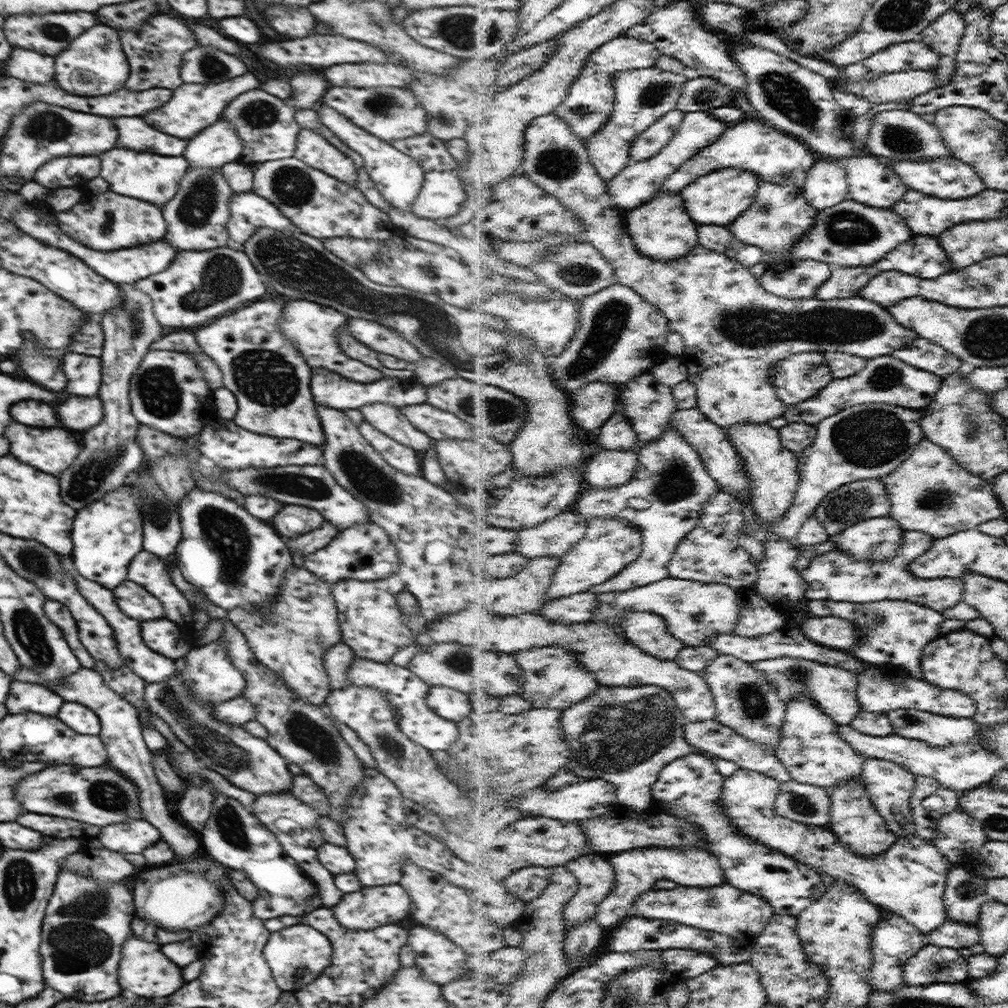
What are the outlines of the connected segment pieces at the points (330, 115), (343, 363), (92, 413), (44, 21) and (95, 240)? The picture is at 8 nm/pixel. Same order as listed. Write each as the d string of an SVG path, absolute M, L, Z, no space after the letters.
M324 106L317 113L320 122L326 128L329 128L336 134L346 146L349 146L354 152L362 156L365 169L369 177L374 181L380 194L384 197L384 200L400 210L410 211L425 179L425 172L420 163L414 161L414 158L411 158L409 155L402 154L400 150L390 146L390 143L387 141L366 132L366 130L362 130L362 127L348 120L346 116L333 108Z
M310 301L283 302L283 311L279 318L279 329L281 333L297 347L302 355L302 359L306 360L306 364L310 369L326 368L332 370L352 382L376 382L382 378L380 370L372 369L366 364L348 358L341 349L339 341L339 332L346 330L349 332L349 320L347 315L338 312L333 308L322 306L321 304Z
M70 396L58 408L58 418L64 428L70 430L88 430L102 420L102 402L100 398L74 398Z
M56 12L56 14L16 14L8 16L4 22L4 36L12 46L36 50L48 56L56 56L62 52L78 34L82 34L86 28L98 24L96 16L90 12Z
M114 192L82 198L76 206L72 206L70 216L68 212L58 212L58 226L64 234L72 236L80 244L102 252L156 242L164 238L167 229L160 206Z

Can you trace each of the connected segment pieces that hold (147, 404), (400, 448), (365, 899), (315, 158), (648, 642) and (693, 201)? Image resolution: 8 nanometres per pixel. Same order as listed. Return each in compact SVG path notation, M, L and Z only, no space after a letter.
M149 350L130 380L131 413L140 425L152 430L178 437L199 435L206 416L211 416L210 404L206 404L210 392L192 354Z
M362 421L362 425L358 427L358 430L360 435L396 470L404 474L418 474L418 472L421 472L421 457L419 452L409 446L396 442L393 438L376 430L366 421Z
M400 883L388 885L362 886L359 891L346 893L345 896L332 907L332 914L338 919L342 930L359 931L370 930L387 924L399 924L410 916L412 901Z
M302 128L298 133L294 157L349 185L357 183L353 161L313 130Z
M631 610L623 626L632 643L662 660L676 660L681 650L688 646L670 632L667 620L655 612Z
M722 169L718 174L708 174L706 178L698 178L693 182L694 186L688 186L682 196L686 198L686 208L692 218L702 224L718 224L722 226L732 225L755 202L762 177L755 172L744 169Z

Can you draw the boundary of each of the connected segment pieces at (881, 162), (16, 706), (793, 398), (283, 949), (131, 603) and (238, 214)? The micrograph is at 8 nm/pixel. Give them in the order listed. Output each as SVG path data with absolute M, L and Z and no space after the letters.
M876 155L852 158L847 170L850 198L870 206L894 209L911 189L888 160Z
M16 680L12 681L5 702L10 714L36 712L44 716L56 716L62 704L64 699L58 696L58 693L54 694L54 690L46 690L44 686Z
M825 353L794 354L774 368L774 385L778 387L780 398L789 406L818 397L834 380L833 368Z
M301 922L271 932L267 940L264 958L280 990L300 990L304 985L314 982L331 965L332 943L322 931L316 930L312 925L308 926Z
M126 579L112 590L118 608L136 620L158 620L163 618L162 603L142 586Z
M254 192L232 193L229 198L230 216L227 224L229 240L244 244L257 228L300 231L275 204Z

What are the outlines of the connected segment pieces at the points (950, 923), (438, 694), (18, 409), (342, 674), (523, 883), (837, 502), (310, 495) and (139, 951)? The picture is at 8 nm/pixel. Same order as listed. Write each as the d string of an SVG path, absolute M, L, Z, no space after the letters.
M946 920L938 929L926 934L928 944L941 947L952 947L955 949L972 948L981 940L981 934L978 923L967 925L955 920Z
M442 686L429 687L426 695L426 704L442 718L458 722L470 714L469 695L459 690L450 690Z
M26 400L26 402L15 402L9 410L12 418L16 422L22 422L26 426L40 426L40 428L52 428L58 426L58 418L54 414L54 408L36 402L36 400Z
M338 641L322 656L331 691L346 686L347 672L355 657L353 650L342 641Z
M529 866L511 875L504 884L520 900L531 903L545 893L553 882L554 872L542 866Z
M869 478L851 482L826 496L825 501L823 501L821 506L817 509L816 515L818 515L819 519L826 525L832 538L819 547L813 548L815 556L819 557L820 555L828 554L835 550L835 534L844 532L846 528L854 526L854 523L858 524L859 522L868 521L872 518L891 516L893 514L893 506L892 498L890 498L890 494L888 494L888 489L887 484L882 481L882 478Z
M280 466L280 468L264 468L264 470L230 470L223 472L224 478L234 490L238 490L245 498L254 494L266 494L284 504L300 504L322 512L322 516L332 522L338 530L346 530L355 524L371 522L366 506L354 498L348 490L332 478L332 474L324 466Z
M133 932L126 937L122 945L122 958L118 966L118 984L124 990L130 990L144 998L162 998L174 994L180 986L184 986L182 970L174 962L170 962L162 952L160 946L154 942L146 942L142 937Z

